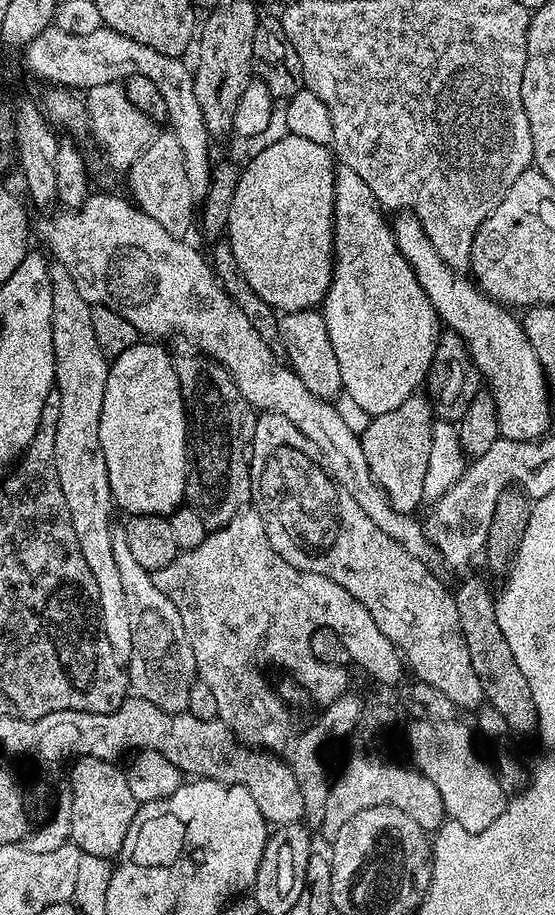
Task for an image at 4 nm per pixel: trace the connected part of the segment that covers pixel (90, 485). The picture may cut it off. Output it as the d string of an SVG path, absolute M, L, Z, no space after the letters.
M52 262L49 263L48 273L52 283L52 337L56 363L54 386L58 394L62 394L62 414L58 414L54 434L58 482L62 486L62 498L66 498L66 510L70 510L70 522L74 522L74 534L78 534L78 546L82 546L82 558L86 558L86 566L90 566L90 574L94 574L94 586L98 586L100 625L102 630L106 630L110 650L114 650L122 662L127 662L134 630L130 630L130 610L126 606L126 593L118 575L118 565L114 562L114 501L100 441L102 398L106 394L110 360L102 354L102 350L98 350L94 326L90 323L93 305L78 294L78 286L74 286L70 270L58 262Z

